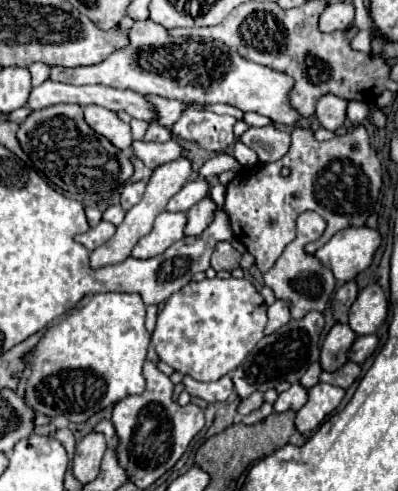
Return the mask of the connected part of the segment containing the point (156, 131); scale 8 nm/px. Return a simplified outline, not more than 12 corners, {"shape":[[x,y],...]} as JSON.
{"shape":[[150,124],[144,142],[168,142],[170,130],[158,124]]}

